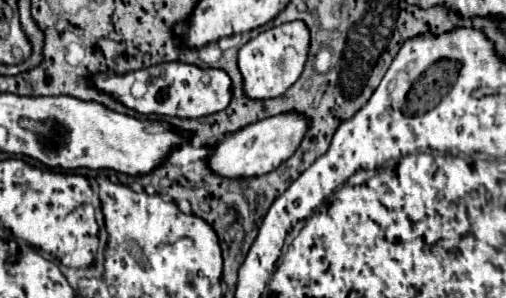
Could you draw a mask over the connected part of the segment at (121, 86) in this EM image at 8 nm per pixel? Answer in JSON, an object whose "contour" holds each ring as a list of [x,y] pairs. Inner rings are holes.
{"contour":[[[162,62],[146,70],[130,72],[124,76],[96,74],[92,78],[92,84],[112,94],[124,106],[140,114],[160,114],[160,116],[178,116],[178,118],[200,118],[200,116],[216,114],[224,110],[232,98],[232,80],[224,70],[200,68],[184,62]],[[138,82],[146,84],[146,94],[142,96],[134,96],[134,84]]]}

